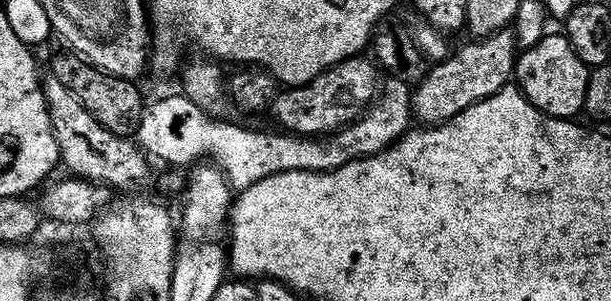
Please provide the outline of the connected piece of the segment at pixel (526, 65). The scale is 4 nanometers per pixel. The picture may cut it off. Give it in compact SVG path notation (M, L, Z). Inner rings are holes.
M545 39L537 46L524 50L517 63L517 73L526 76L527 82L532 82L531 87L526 88L527 97L543 111L553 117L575 119L579 112L582 114L586 110L592 70L581 63L570 44Z

